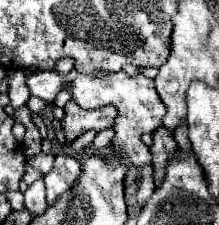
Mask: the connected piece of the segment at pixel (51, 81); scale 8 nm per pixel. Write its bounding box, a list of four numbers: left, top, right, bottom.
[27,70,63,102]

